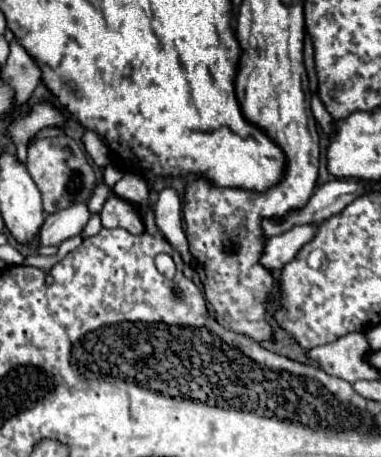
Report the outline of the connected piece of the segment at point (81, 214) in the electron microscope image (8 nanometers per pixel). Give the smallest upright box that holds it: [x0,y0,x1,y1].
[39,203,93,245]

